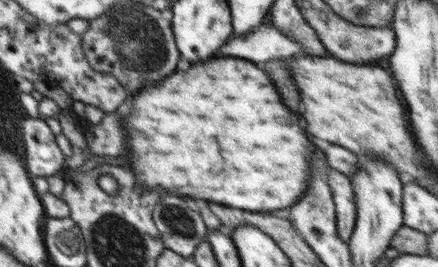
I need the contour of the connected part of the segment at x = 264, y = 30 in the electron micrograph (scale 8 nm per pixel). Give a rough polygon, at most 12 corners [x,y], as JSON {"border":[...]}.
{"border":[[272,22],[230,36],[218,54],[268,62],[302,46]]}

